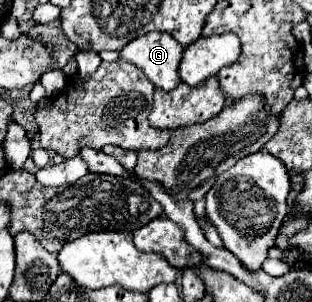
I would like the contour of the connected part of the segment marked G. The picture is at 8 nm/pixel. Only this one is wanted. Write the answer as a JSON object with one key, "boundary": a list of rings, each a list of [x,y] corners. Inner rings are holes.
{"boundary":[[[145,33],[125,45],[119,53],[121,59],[137,65],[153,81],[153,85],[163,91],[171,91],[181,83],[177,69],[183,47],[169,33]]]}

